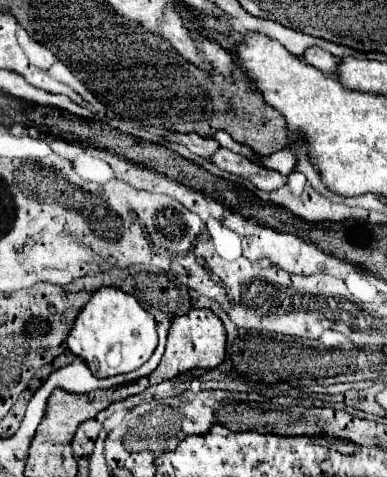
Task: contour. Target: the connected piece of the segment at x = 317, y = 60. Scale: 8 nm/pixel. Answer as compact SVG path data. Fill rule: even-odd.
M310 47L306 53L304 53L304 61L316 69L320 69L324 75L338 75L338 65L340 65L340 59L330 55L328 51L320 49L320 47Z

